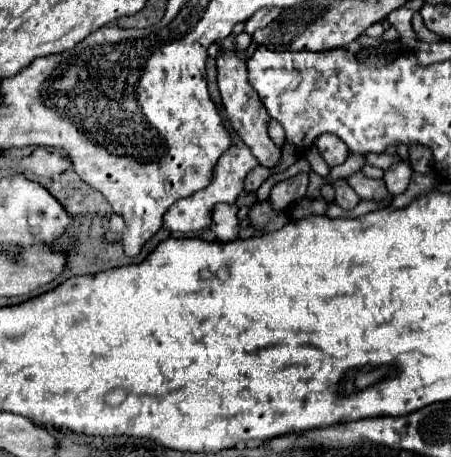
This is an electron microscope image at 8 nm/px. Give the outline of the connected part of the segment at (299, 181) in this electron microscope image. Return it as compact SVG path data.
M297 173L285 181L279 181L273 185L271 189L271 203L275 209L287 209L289 203L297 201L299 197L305 195L307 191L307 183L309 183L309 175L307 173Z

